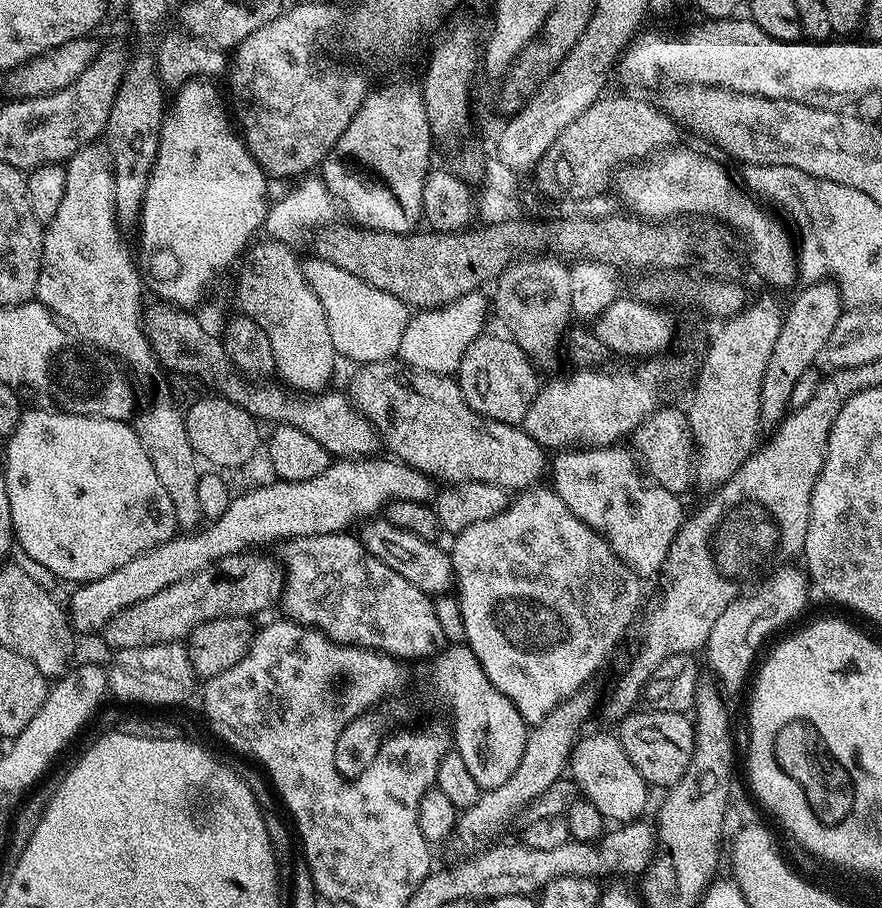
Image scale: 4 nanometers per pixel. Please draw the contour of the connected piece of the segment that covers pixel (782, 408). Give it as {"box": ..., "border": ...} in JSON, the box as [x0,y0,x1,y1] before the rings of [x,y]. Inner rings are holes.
{"box":[760,280,846,429],"border":[[[819,280],[819,282],[816,284],[808,284],[807,286],[804,286],[804,289],[802,289],[801,292],[793,298],[792,305],[787,305],[786,311],[784,313],[784,321],[782,322],[782,330],[778,330],[778,339],[776,339],[774,342],[774,350],[770,353],[770,360],[766,362],[766,374],[762,374],[762,394],[760,395],[760,422],[765,429],[775,429],[776,425],[779,424],[780,421],[788,415],[790,411],[789,403],[791,400],[791,394],[794,385],[797,383],[798,378],[801,377],[802,373],[806,372],[806,370],[812,368],[817,363],[817,361],[815,361],[816,359],[821,359],[821,357],[824,356],[824,347],[826,346],[826,342],[830,342],[830,334],[834,331],[834,325],[838,323],[838,318],[845,312],[845,310],[846,305],[840,298],[840,292],[836,288],[836,285],[833,284],[830,280]]]}

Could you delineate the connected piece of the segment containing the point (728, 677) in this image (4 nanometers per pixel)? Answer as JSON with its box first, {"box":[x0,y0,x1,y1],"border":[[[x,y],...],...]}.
{"box":[706,566,809,693],"border":[[[780,566],[771,574],[765,575],[765,580],[749,596],[737,596],[730,606],[726,606],[726,610],[722,610],[722,618],[714,622],[706,645],[708,668],[716,675],[715,683],[725,693],[736,692],[744,683],[749,683],[757,663],[756,651],[759,650],[760,643],[771,632],[778,631],[783,624],[790,623],[807,606],[809,577],[799,567],[792,567],[796,566]]]}

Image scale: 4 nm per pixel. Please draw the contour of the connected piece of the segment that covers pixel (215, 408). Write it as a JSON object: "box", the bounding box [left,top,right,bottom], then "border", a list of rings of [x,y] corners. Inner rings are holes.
{"box":[184,394,262,470],"border":[[[207,394],[201,400],[193,402],[184,412],[186,434],[190,434],[190,446],[194,446],[197,457],[201,461],[209,460],[211,467],[216,470],[224,468],[240,468],[252,460],[256,451],[261,451],[262,436],[256,417],[251,416],[242,406],[230,402],[225,396]]]}

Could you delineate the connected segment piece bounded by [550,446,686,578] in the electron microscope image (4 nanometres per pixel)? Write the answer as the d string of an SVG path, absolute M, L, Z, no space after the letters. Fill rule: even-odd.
M609 446L607 448L570 448L560 450L550 460L550 480L554 490L566 506L570 506L570 514L574 514L590 530L594 530L614 550L614 554L630 570L641 578L659 573L668 563L668 551L676 541L680 525L686 519L686 511L680 505L681 497L675 492L653 484L642 471L635 455L627 447Z

